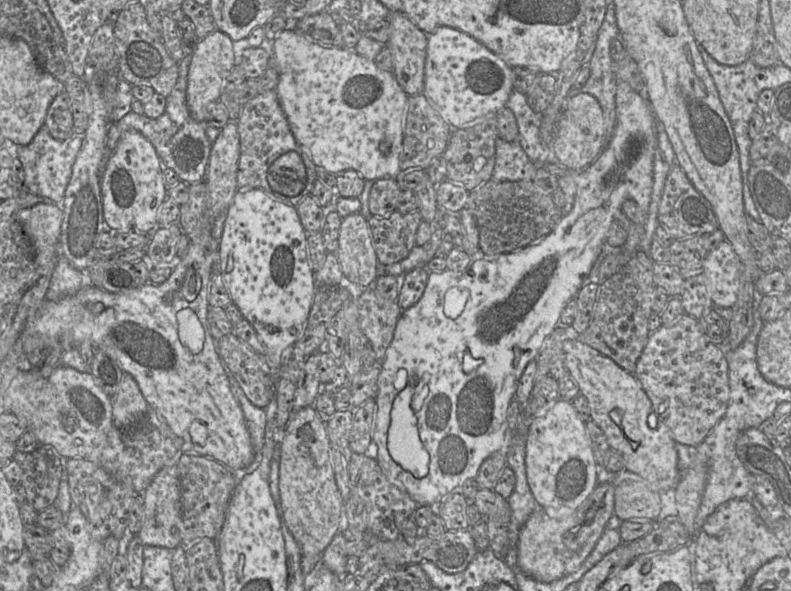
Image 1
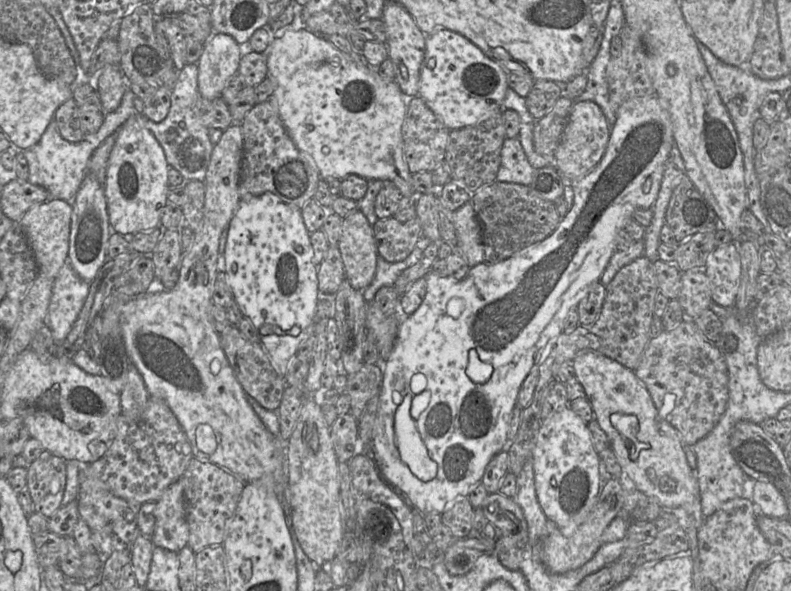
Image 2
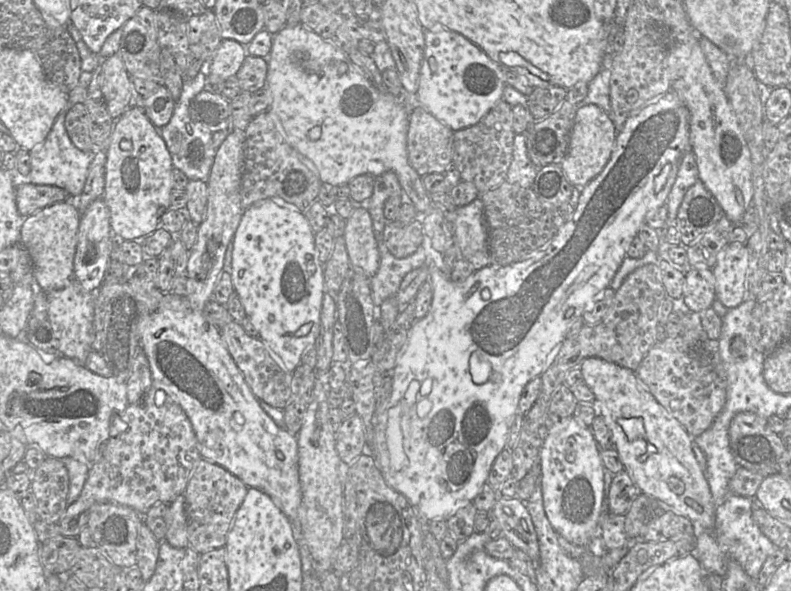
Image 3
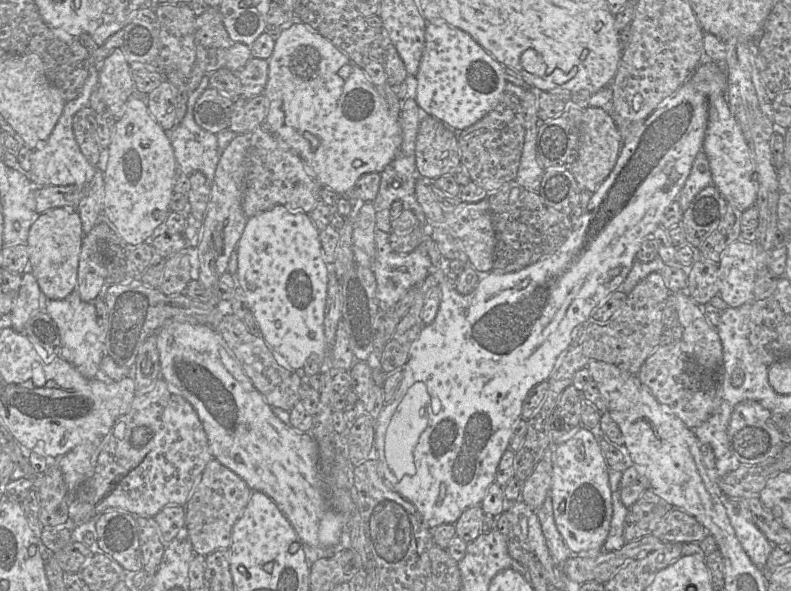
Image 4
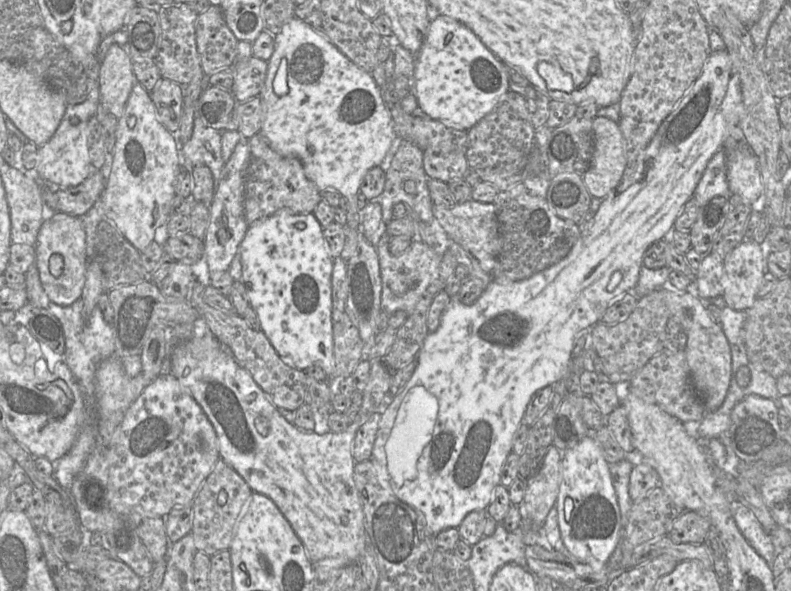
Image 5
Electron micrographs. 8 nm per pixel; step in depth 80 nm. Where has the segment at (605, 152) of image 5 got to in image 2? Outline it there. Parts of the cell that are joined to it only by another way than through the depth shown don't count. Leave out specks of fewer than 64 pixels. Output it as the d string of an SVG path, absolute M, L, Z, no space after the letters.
M580 101L573 105L555 152L555 166L566 181L577 181L598 165L605 153L611 128L595 102Z

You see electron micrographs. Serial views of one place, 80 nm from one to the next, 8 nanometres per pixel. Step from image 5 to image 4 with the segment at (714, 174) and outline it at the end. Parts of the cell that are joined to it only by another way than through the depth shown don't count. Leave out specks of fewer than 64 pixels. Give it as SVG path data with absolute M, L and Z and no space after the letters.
M700 151L694 159L690 174L676 200L681 211L684 213L694 196L711 185L713 182L708 159L705 153Z

